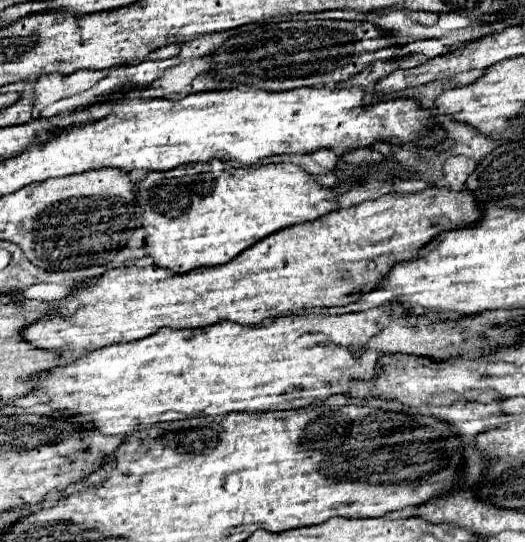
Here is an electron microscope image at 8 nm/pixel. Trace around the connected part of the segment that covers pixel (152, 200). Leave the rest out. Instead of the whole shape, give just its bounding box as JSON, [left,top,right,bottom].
[136,160,338,274]

